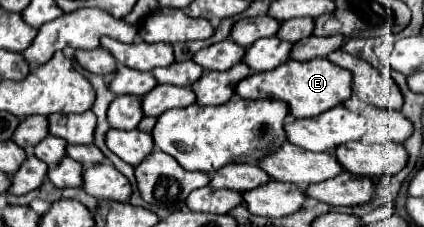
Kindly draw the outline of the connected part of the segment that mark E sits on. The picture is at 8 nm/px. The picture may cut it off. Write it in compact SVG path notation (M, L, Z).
M328 59L312 61L288 61L272 71L252 73L236 85L236 93L242 99L278 99L290 105L290 113L296 119L316 117L328 109L334 109L352 95L352 73L334 65Z

